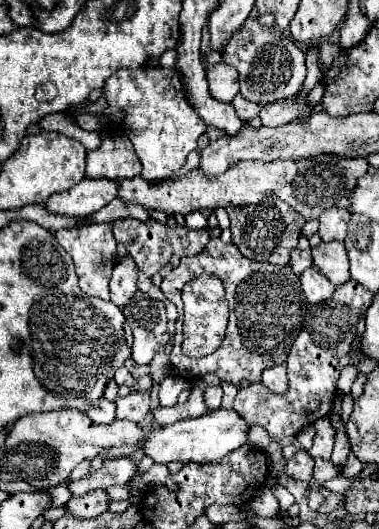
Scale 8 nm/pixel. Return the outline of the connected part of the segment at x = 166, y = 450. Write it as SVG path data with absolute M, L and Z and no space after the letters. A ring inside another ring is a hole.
M216 409L212 413L194 417L194 419L182 419L174 425L166 425L164 429L154 429L148 433L144 441L144 453L152 457L158 463L170 463L170 461L182 461L182 463L220 463L222 457L226 457L230 451L242 447L248 443L248 423L238 415L234 409Z

